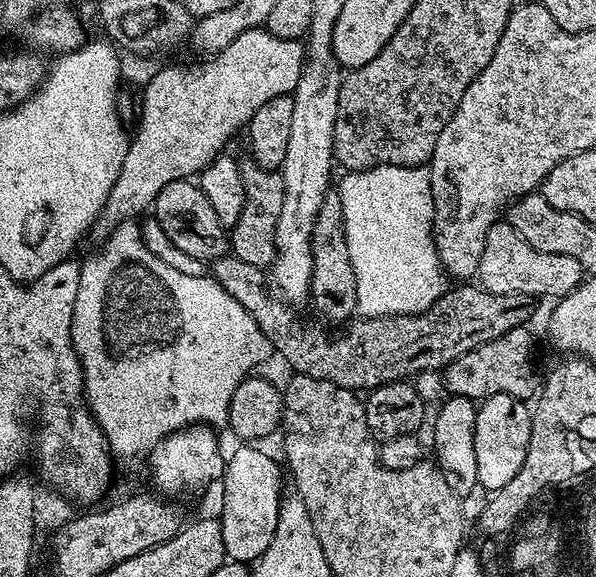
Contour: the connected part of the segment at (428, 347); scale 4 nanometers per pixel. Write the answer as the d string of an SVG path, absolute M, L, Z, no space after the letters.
M223 256L211 263L210 274L220 287L230 292L234 300L238 300L238 304L242 304L242 308L246 308L246 312L250 312L254 324L258 324L260 331L266 334L273 351L277 355L281 354L293 366L291 369L295 373L314 376L314 380L330 380L330 384L338 384L338 388L357 392L375 390L377 386L387 382L398 382L429 372L443 371L444 367L450 365L458 356L510 332L510 328L525 325L534 306L533 299L525 294L492 294L476 284L460 284L457 285L460 286L457 290L445 289L443 296L425 314L389 314L386 318L361 317L360 322L352 320L347 323L348 331L345 334L336 334L331 338L322 327L303 326L296 319L296 314L292 311L295 309L283 298L270 292L269 279L261 267L246 264L231 256Z

